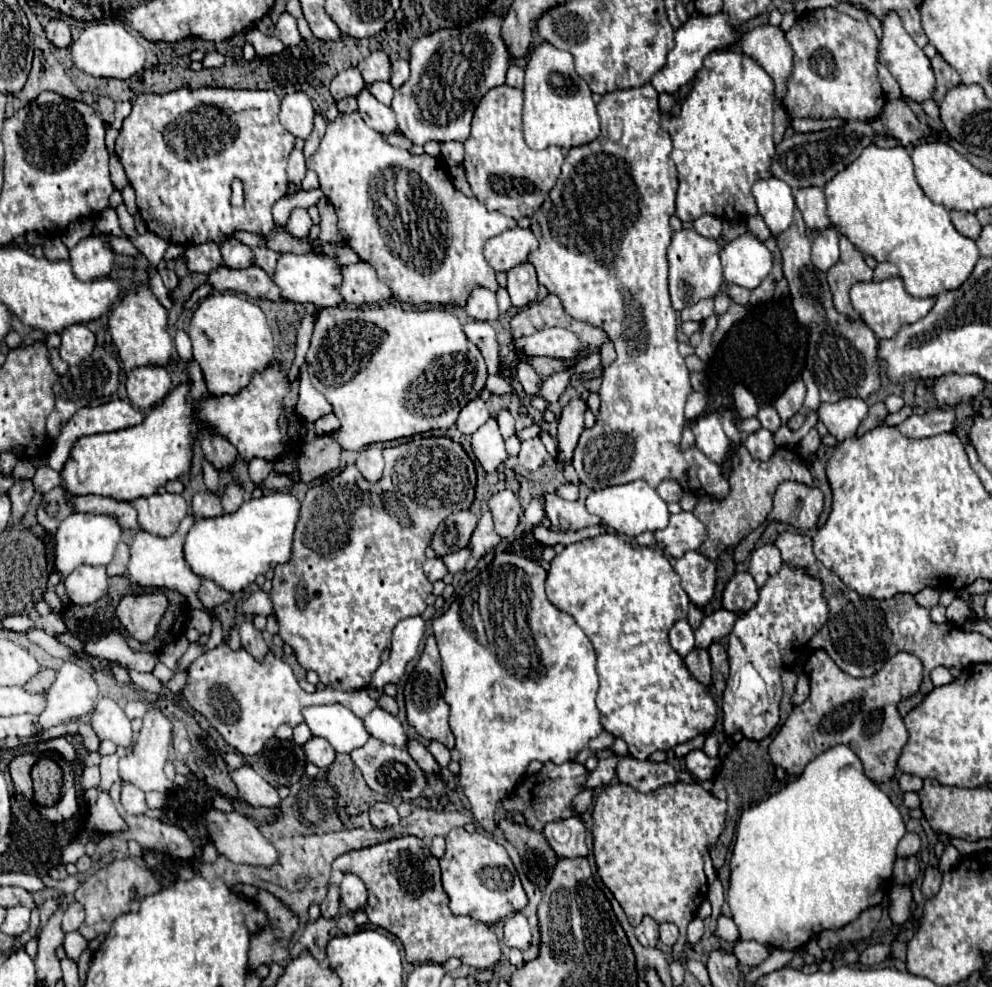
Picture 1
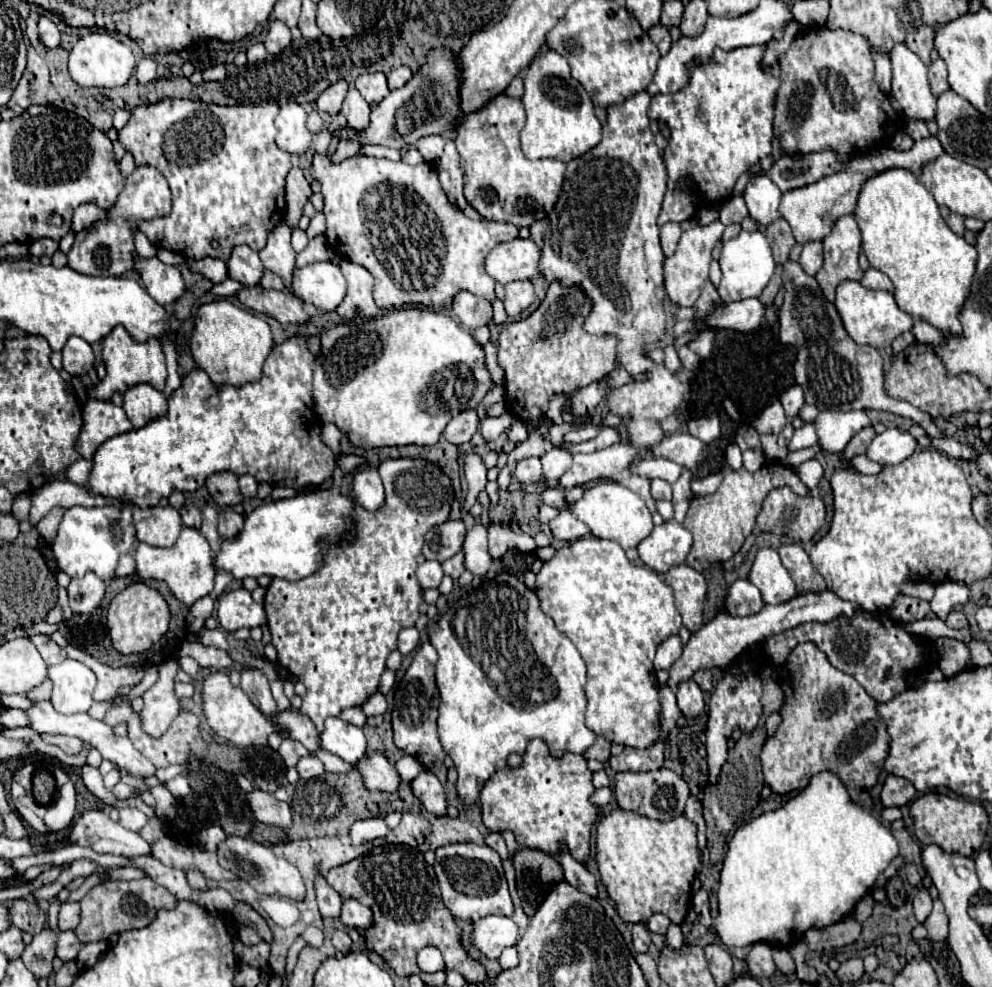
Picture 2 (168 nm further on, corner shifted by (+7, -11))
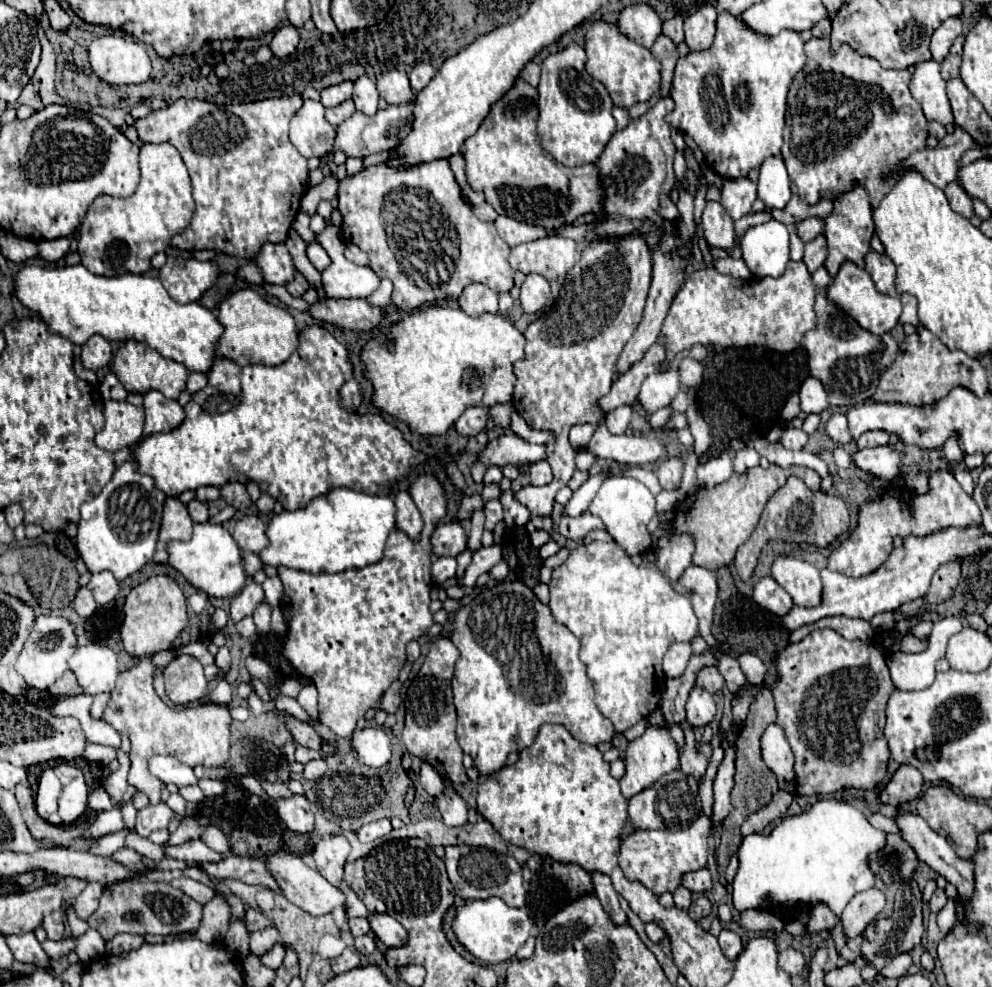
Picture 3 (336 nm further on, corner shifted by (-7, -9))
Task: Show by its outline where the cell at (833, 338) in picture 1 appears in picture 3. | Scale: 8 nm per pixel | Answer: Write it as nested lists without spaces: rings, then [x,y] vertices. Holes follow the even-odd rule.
[[[826,287],[818,289],[816,295],[816,327],[802,337],[802,345],[808,351],[810,375],[816,377],[834,407],[854,407],[872,399],[880,375],[894,363],[898,355],[898,345],[890,333],[880,337],[864,331],[850,315],[846,315],[836,303],[826,295]]]

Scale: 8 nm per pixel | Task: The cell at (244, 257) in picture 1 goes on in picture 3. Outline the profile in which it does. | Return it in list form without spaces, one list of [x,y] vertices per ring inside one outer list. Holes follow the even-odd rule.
[[[264,243],[254,261],[260,267],[264,281],[272,283],[272,285],[288,283],[292,279],[292,273],[296,271],[292,257],[284,243],[278,243],[278,245]]]

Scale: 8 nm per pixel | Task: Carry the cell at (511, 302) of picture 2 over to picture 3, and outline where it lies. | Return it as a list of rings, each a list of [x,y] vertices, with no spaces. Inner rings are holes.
[[[526,275],[522,289],[520,289],[520,303],[524,313],[536,313],[540,311],[550,295],[550,285],[540,275]]]

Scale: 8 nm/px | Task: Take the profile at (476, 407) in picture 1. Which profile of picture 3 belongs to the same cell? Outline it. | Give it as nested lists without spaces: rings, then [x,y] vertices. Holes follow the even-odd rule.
[[[468,407],[456,421],[456,431],[464,437],[478,435],[488,421],[488,407]]]

